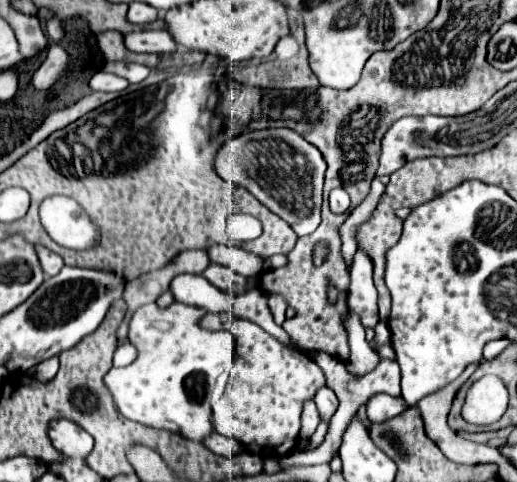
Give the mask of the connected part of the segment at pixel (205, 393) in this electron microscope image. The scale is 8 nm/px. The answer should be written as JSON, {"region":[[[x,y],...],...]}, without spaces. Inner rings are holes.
{"region":[[[151,303],[135,311],[129,325],[129,341],[139,349],[139,357],[131,365],[123,369],[111,369],[105,375],[105,385],[111,391],[115,407],[119,409],[119,413],[123,413],[123,417],[153,429],[179,433],[197,443],[203,443],[215,431],[211,421],[209,393],[217,377],[227,369],[227,365],[231,365],[231,361],[235,361],[235,337],[229,331],[203,329],[199,325],[203,315],[203,309],[179,303],[171,303],[165,309],[159,309],[155,303]]]}

